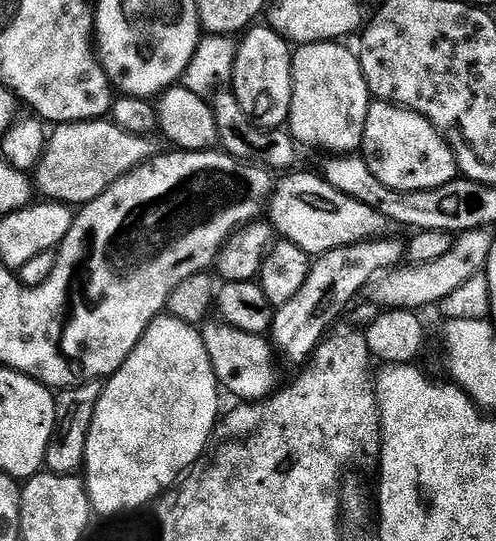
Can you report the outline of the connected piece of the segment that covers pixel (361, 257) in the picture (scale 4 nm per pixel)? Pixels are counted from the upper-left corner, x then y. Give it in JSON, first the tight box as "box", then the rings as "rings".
{"box":[268,239,405,364],"rings":[[[394,239],[362,242],[317,257],[309,267],[305,282],[297,287],[295,298],[275,311],[268,333],[273,349],[294,364],[305,363],[325,339],[327,332],[338,322],[338,316],[373,276],[377,277],[403,261],[405,243]]]}

